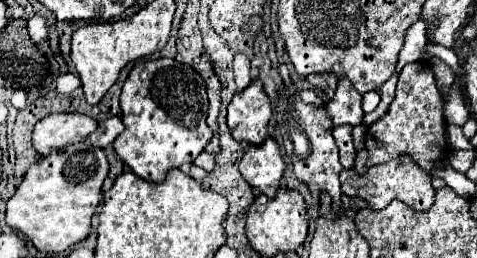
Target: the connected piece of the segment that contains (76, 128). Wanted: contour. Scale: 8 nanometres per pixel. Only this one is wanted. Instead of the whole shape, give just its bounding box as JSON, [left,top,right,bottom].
[33,114,97,156]

